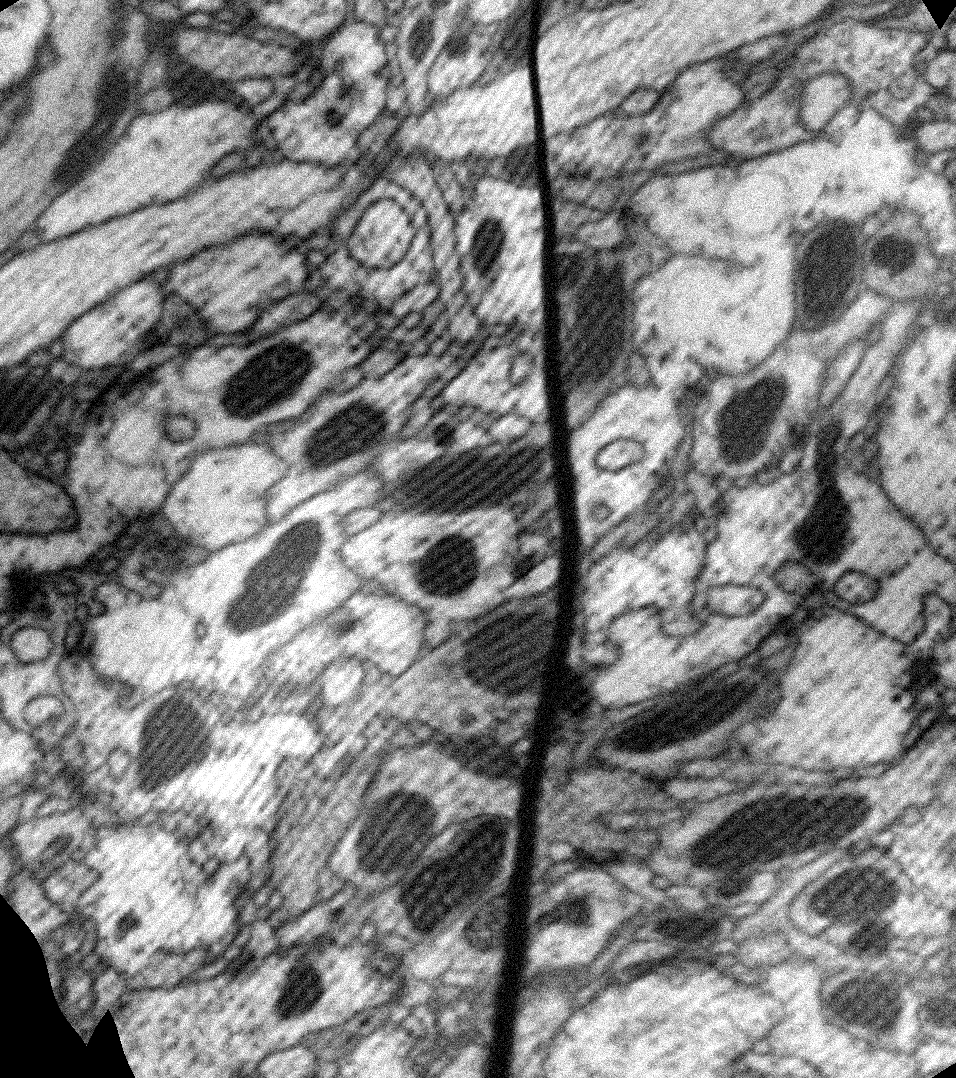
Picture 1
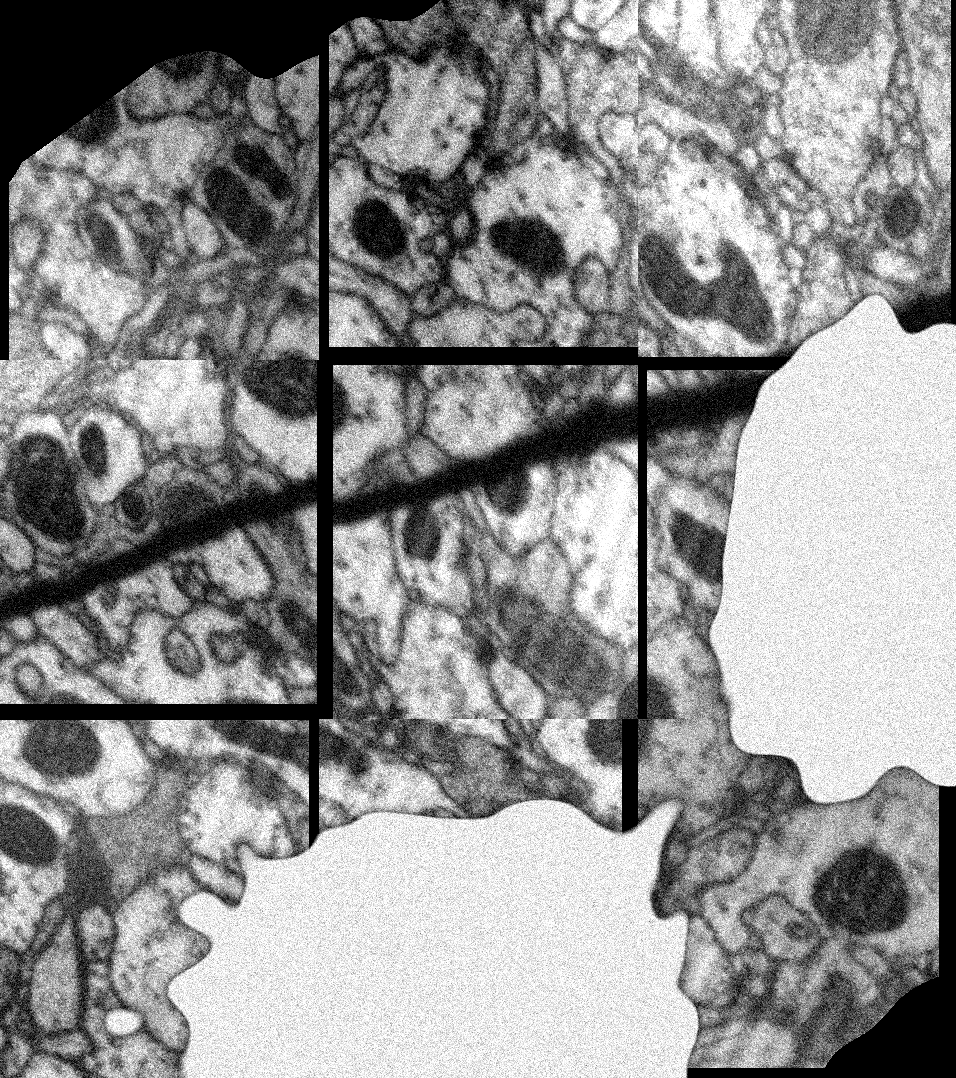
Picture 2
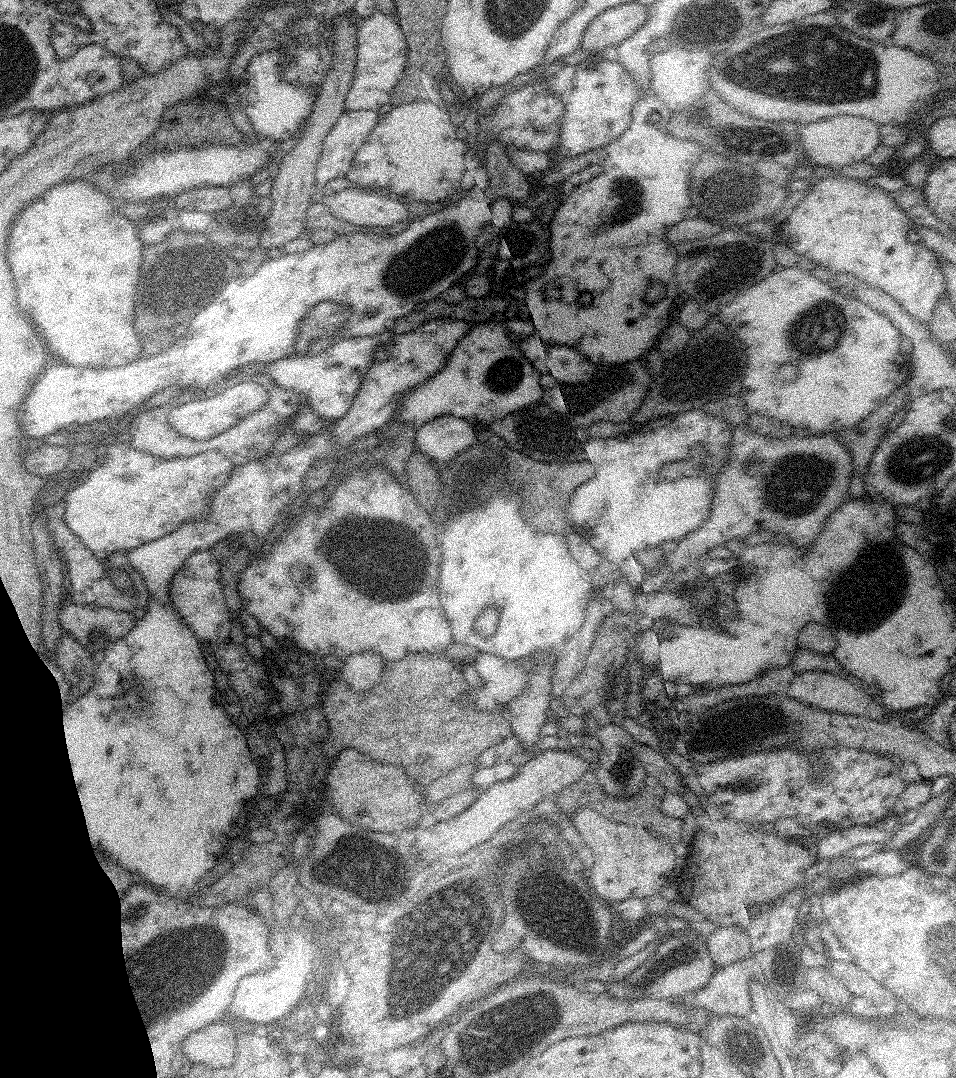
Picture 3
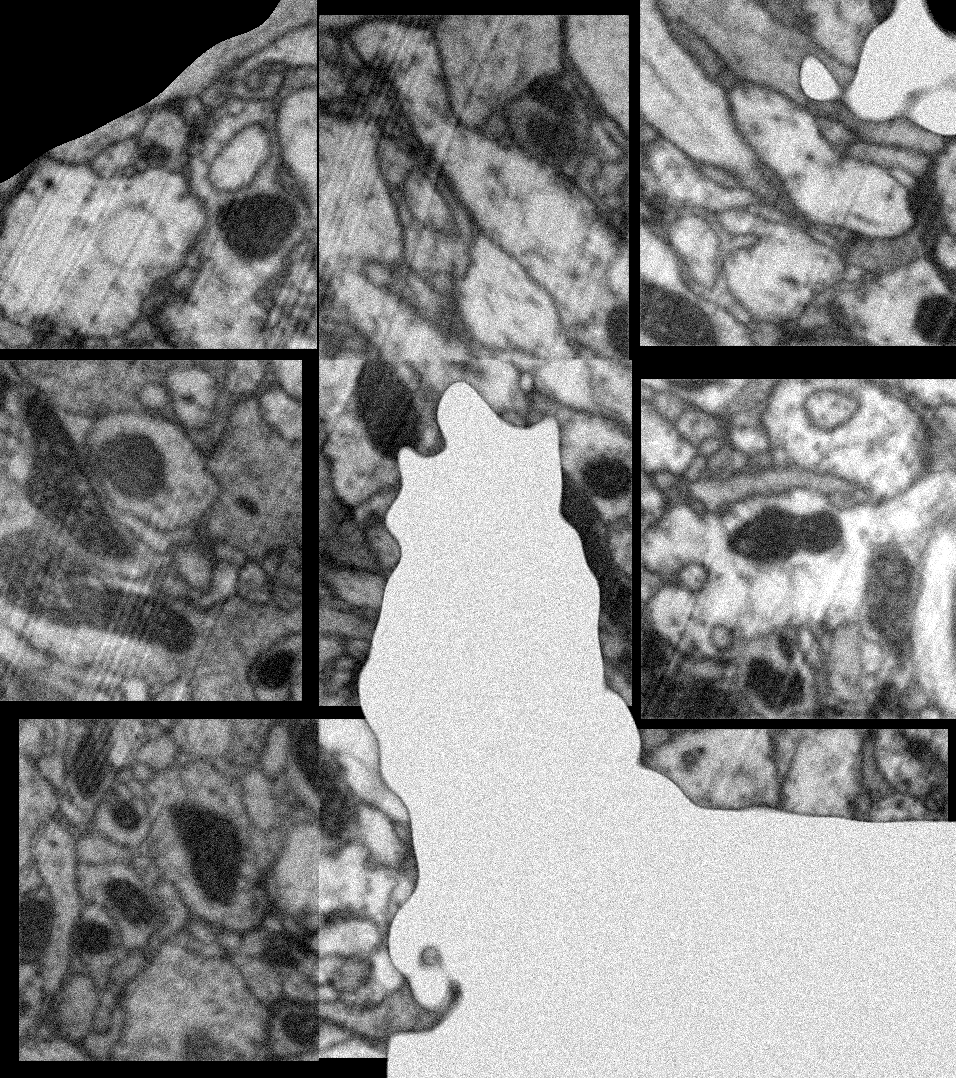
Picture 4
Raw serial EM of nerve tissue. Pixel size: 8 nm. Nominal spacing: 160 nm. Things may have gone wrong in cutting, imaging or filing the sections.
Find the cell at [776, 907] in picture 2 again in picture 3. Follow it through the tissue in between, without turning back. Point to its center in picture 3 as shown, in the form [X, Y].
[92, 627]

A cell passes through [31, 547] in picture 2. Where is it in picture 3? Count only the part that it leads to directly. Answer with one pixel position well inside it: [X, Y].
[793, 4]

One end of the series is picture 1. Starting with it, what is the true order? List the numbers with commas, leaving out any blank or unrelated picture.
1, 4, 3, 2

